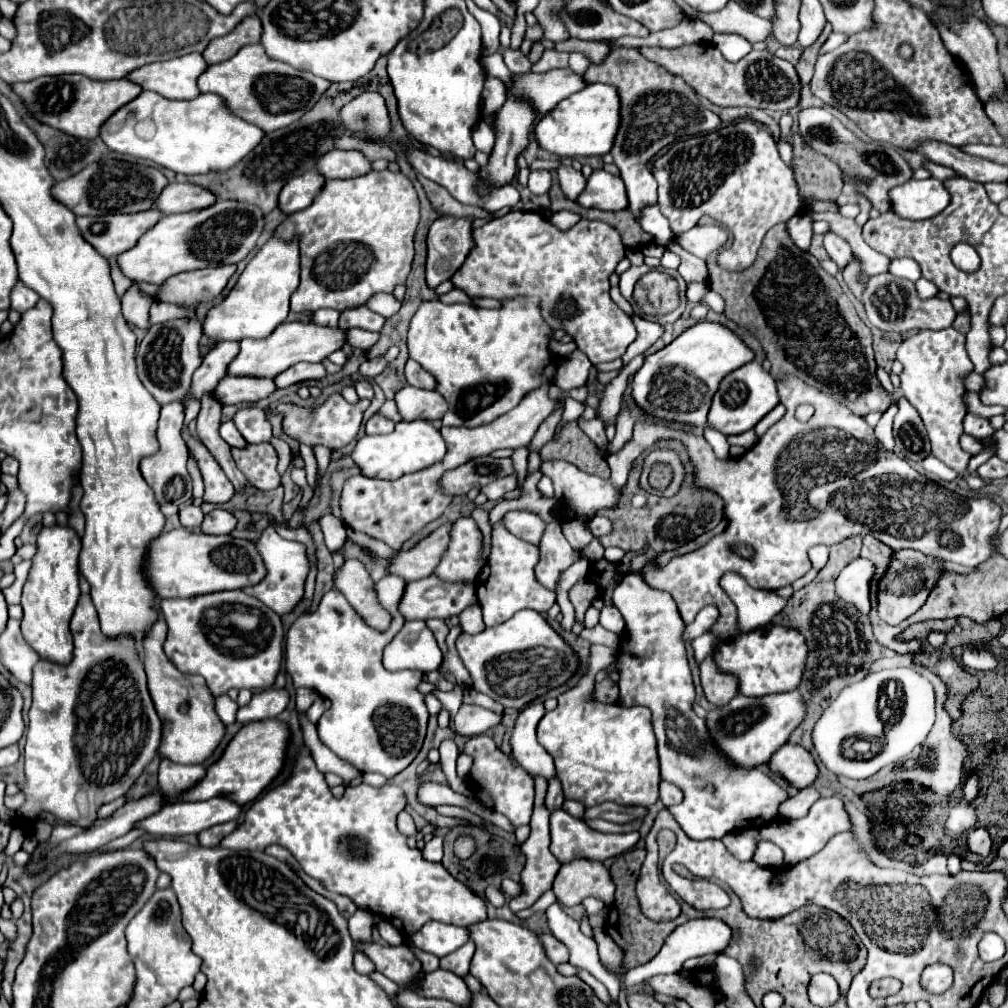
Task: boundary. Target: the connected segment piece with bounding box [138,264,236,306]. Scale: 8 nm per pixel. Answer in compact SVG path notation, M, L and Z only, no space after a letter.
M222 264L216 268L202 268L202 270L190 270L182 272L176 276L170 276L162 286L152 286L152 284L138 284L142 290L154 294L156 288L160 288L158 300L166 300L178 306L190 306L198 302L206 302L216 298L228 278L236 272L236 264Z

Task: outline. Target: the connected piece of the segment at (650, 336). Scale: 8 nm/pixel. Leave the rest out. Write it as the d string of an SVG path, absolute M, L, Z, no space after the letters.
M634 316L634 324L636 324L636 328L638 328L638 338L634 340L634 344L630 344L630 348L627 348L622 357L624 366L635 356L646 352L646 350L664 334L664 326L660 326L660 324L656 324L656 322L648 322L648 320L640 318L640 316Z

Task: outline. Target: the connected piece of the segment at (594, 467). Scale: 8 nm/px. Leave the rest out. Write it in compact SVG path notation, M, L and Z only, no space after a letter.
M578 422L564 424L560 438L550 440L540 450L542 460L564 460L578 466L582 472L598 474L602 478L610 476L610 468L606 458L596 454L594 442L580 430Z

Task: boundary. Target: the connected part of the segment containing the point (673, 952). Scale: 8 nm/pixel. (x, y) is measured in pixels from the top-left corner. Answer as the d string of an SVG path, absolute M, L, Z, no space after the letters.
M694 918L694 920L688 920L686 924L678 926L664 942L662 950L658 952L658 956L644 964L644 966L638 966L638 968L632 968L628 974L626 974L626 986L632 986L632 984L640 984L644 982L646 978L654 976L654 974L674 974L680 970L682 962L688 960L688 958L694 958L694 956L704 956L704 954L714 954L714 952L720 952L720 948L726 948L726 942L730 942L730 926L720 920L720 918Z

